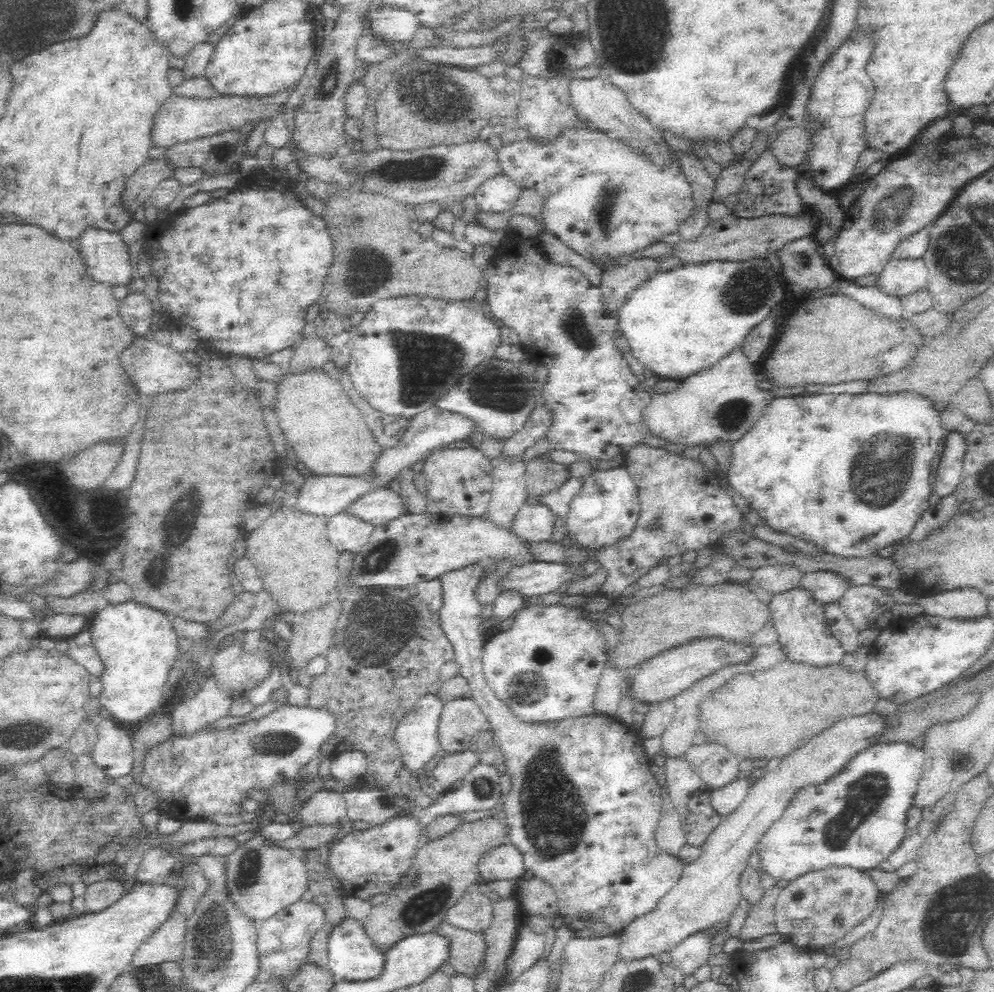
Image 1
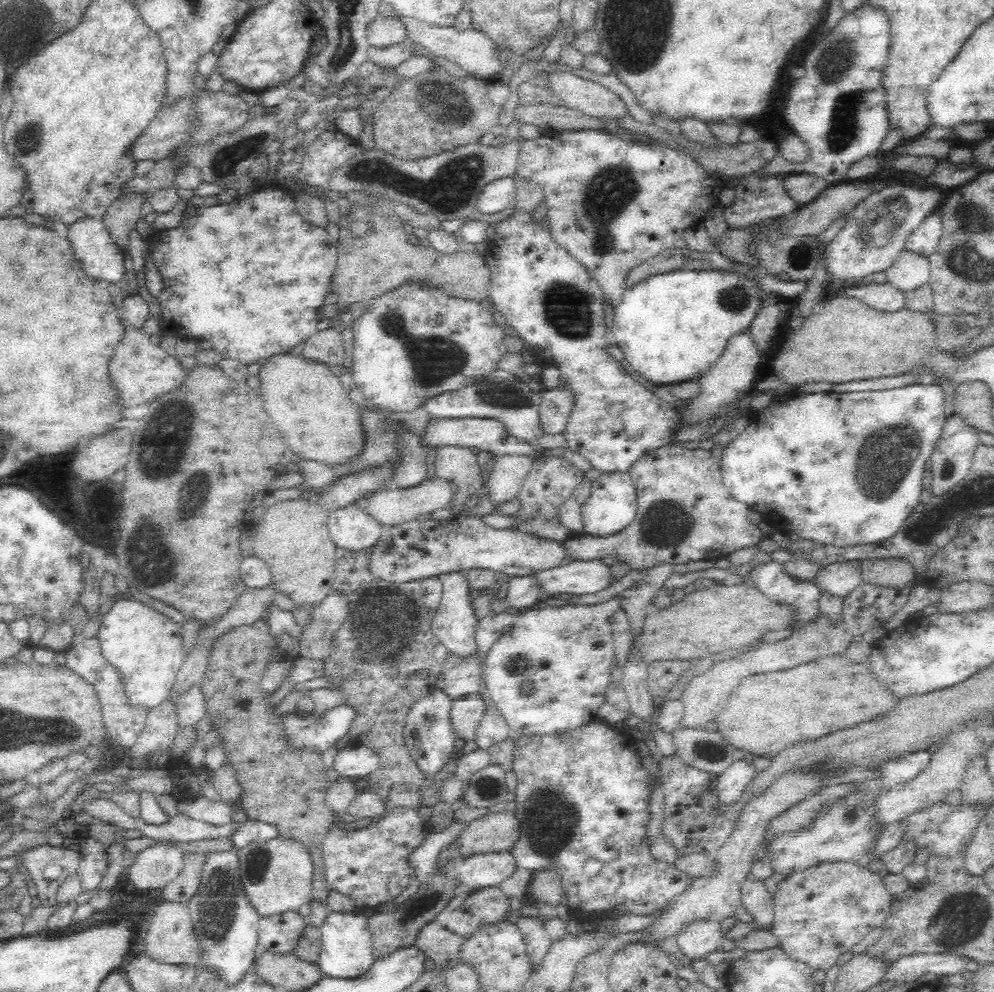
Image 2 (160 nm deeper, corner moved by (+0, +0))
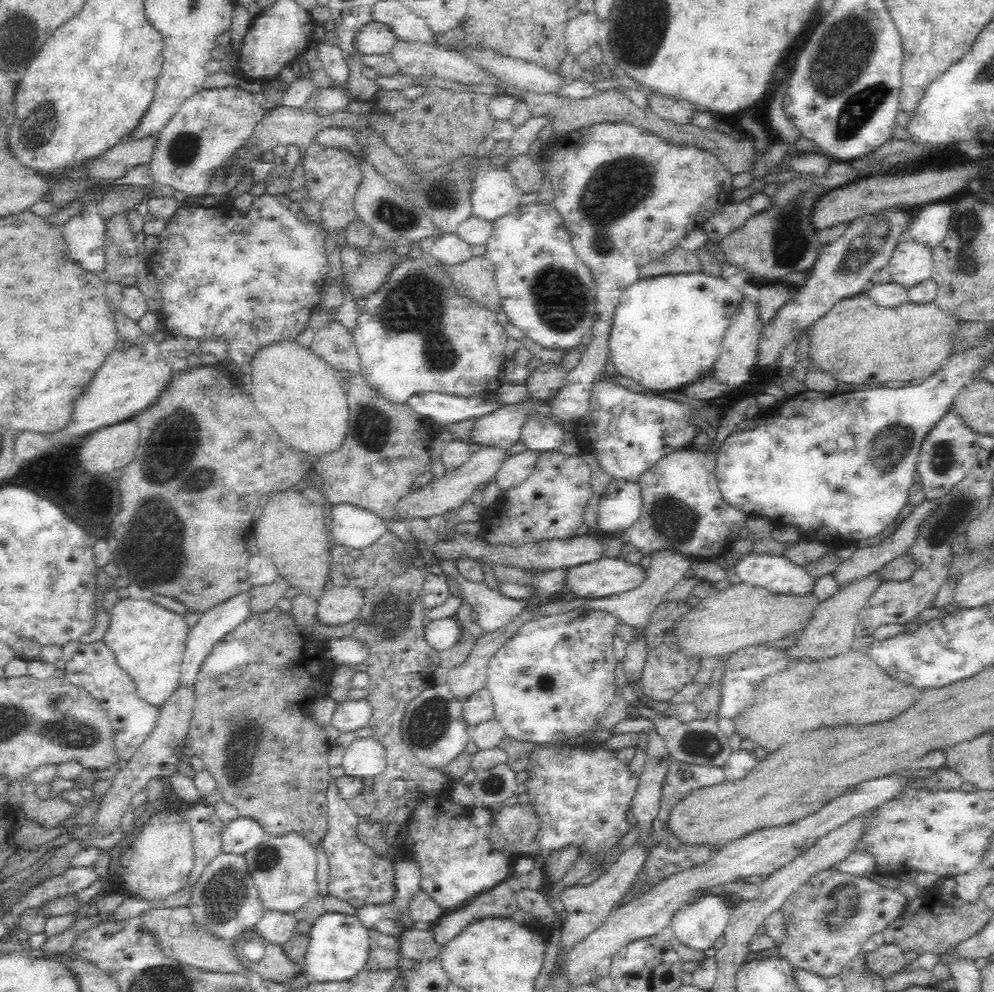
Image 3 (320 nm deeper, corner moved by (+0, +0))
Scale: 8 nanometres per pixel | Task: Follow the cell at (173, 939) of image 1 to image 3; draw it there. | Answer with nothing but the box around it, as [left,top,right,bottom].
[141,905,248,972]

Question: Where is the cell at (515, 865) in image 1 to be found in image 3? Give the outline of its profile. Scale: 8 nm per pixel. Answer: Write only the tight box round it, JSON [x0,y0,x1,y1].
[405,789,510,910]

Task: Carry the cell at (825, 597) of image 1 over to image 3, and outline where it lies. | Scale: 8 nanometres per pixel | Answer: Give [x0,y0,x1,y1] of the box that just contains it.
[830,499,932,590]

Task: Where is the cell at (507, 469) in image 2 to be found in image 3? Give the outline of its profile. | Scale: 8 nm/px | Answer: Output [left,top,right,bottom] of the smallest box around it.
[494,451,538,494]

